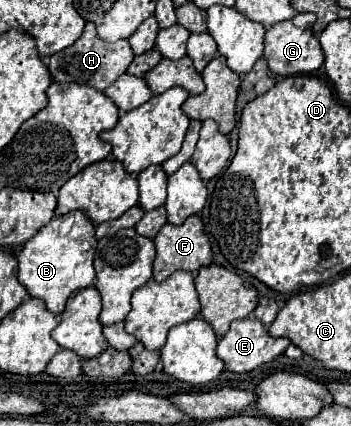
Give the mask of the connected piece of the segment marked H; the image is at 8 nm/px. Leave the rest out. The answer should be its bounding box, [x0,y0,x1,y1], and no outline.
[49,22,133,90]

